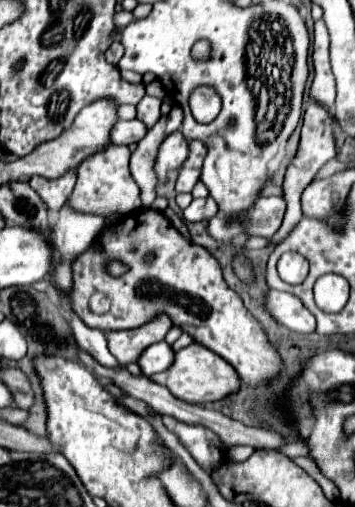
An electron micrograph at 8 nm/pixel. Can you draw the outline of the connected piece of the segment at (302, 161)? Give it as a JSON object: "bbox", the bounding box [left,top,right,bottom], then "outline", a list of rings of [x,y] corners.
{"bbox":[268,103,336,245],"outline":[[[310,103],[304,111],[304,125],[302,125],[302,137],[300,137],[300,145],[298,145],[298,151],[294,155],[294,159],[290,161],[288,169],[286,169],[286,177],[284,177],[284,183],[282,183],[282,191],[284,191],[284,199],[288,203],[288,209],[286,209],[286,215],[284,215],[284,223],[282,227],[278,229],[278,233],[268,241],[268,245],[278,245],[282,243],[288,235],[290,235],[290,229],[294,229],[294,225],[298,225],[298,221],[304,217],[302,215],[302,207],[300,207],[300,193],[302,189],[316,177],[316,173],[320,171],[320,167],[330,161],[332,157],[336,157],[336,137],[334,137],[334,119],[332,115],[328,113],[328,109],[320,107],[318,103]]]}

